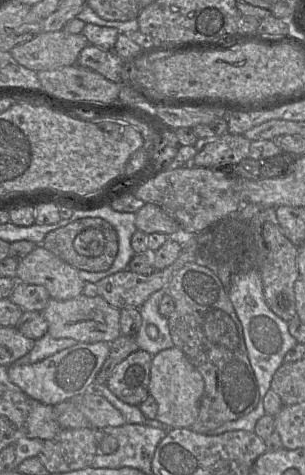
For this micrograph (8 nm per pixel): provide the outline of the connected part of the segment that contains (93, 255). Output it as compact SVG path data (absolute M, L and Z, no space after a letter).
M86 217L49 232L42 246L77 270L101 272L113 264L119 241L116 230L109 222L99 217Z

